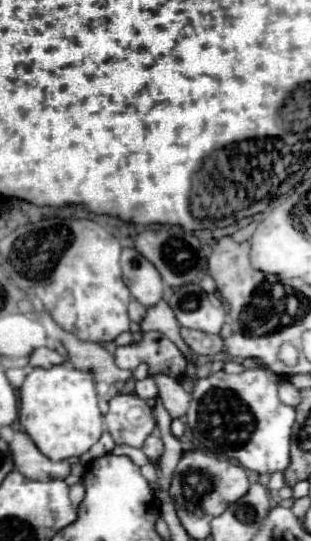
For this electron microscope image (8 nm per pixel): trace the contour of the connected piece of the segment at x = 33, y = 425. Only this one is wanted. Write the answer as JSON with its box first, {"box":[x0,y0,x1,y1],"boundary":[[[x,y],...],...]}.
{"box":[18,365,104,461],"boundary":[[[70,365],[34,369],[18,389],[20,425],[36,447],[52,461],[80,457],[100,439],[104,431],[104,417],[94,391],[92,373],[68,367]]]}

